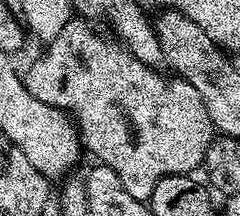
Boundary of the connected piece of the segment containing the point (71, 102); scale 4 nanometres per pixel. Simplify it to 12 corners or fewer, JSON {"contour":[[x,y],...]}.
{"contour":[[73,17],[23,72],[130,197],[192,175],[193,85]]}

